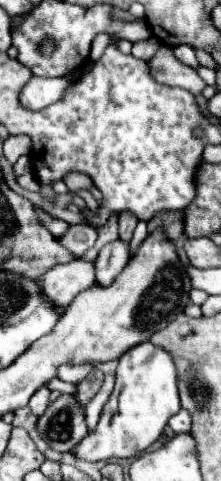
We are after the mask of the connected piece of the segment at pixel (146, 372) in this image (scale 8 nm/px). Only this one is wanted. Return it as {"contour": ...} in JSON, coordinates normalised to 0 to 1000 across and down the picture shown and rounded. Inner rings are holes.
{"contour":[[[679,711],[597,719],[597,728],[579,728],[579,736],[561,736],[534,753],[516,819],[534,823],[525,827],[534,852],[507,857],[507,865],[525,861],[543,869],[552,902],[507,906],[525,915],[507,923],[489,923],[489,915],[462,915],[462,902],[398,902],[344,927],[353,952],[407,956],[407,960],[498,956],[498,952],[597,952],[624,940],[652,940],[670,927],[688,927],[724,911],[724,902],[742,898],[742,886],[760,881],[760,869],[814,852],[796,765],[787,765],[778,740],[760,740],[751,728]]]}

